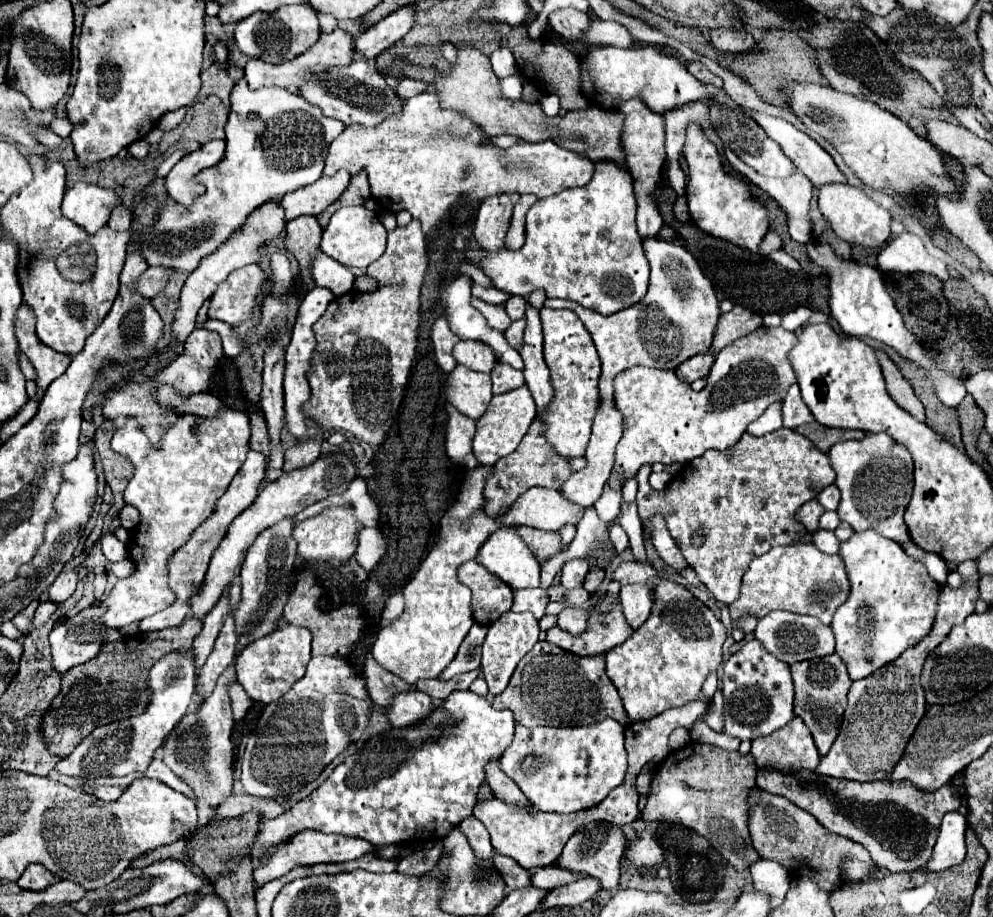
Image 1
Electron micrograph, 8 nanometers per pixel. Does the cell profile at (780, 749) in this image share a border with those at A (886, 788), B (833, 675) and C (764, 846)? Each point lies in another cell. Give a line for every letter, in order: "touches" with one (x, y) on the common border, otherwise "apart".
A: touches (787, 771)
B: touches (810, 734)
C: apart

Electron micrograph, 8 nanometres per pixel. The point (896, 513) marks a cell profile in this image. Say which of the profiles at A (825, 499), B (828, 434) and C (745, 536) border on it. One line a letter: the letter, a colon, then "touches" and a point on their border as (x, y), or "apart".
A: touches (840, 495)
B: touches (845, 439)
C: touches (832, 467)

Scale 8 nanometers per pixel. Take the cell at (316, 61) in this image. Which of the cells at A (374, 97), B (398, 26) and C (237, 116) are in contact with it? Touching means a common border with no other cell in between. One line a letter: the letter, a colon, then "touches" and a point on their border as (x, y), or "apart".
A: touches (326, 72)
B: touches (354, 47)
C: touches (267, 86)

